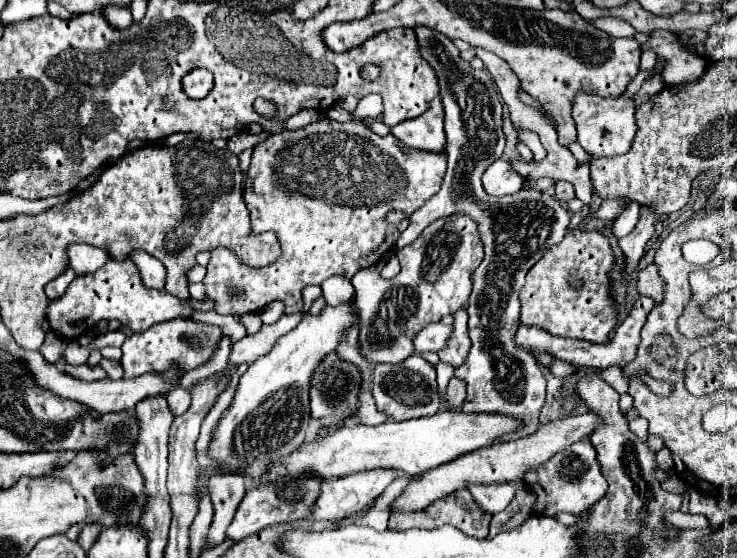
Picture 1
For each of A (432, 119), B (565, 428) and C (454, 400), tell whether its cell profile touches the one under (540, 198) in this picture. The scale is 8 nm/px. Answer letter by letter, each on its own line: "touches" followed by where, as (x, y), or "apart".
A: touches (443, 121)
B: touches (519, 438)
C: touches (465, 388)

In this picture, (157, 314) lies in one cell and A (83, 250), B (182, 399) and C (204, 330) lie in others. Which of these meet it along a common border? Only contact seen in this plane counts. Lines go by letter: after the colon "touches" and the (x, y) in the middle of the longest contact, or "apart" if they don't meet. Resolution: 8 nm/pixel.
A: touches (92, 271)
B: apart
C: touches (160, 322)

